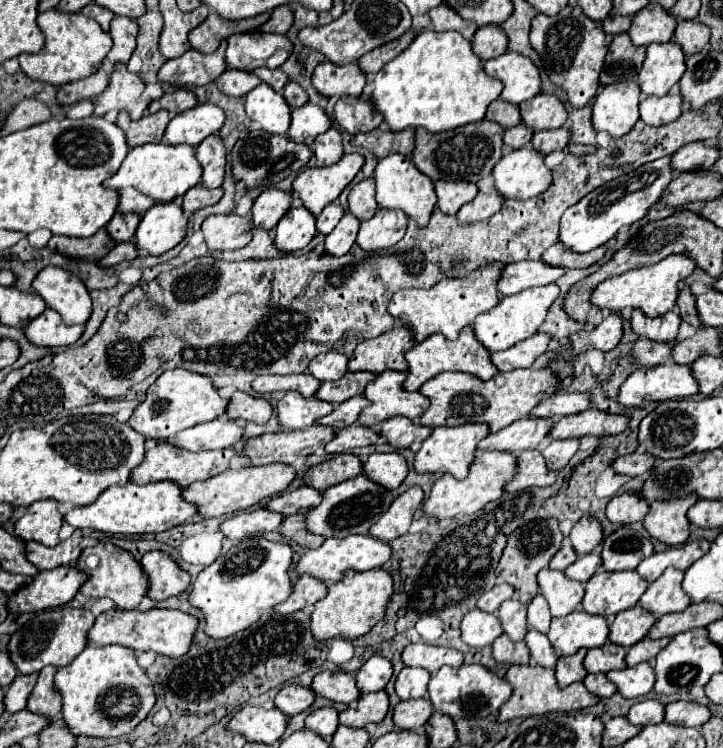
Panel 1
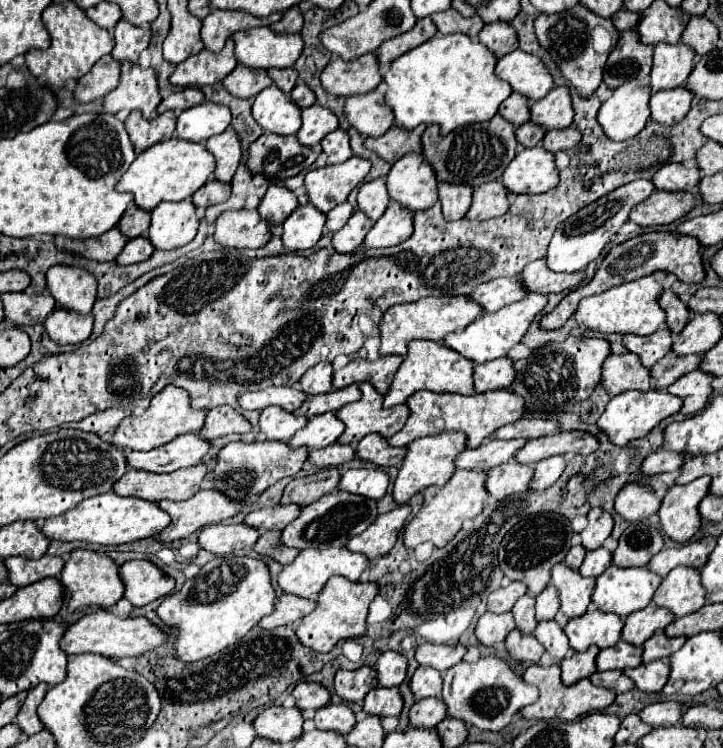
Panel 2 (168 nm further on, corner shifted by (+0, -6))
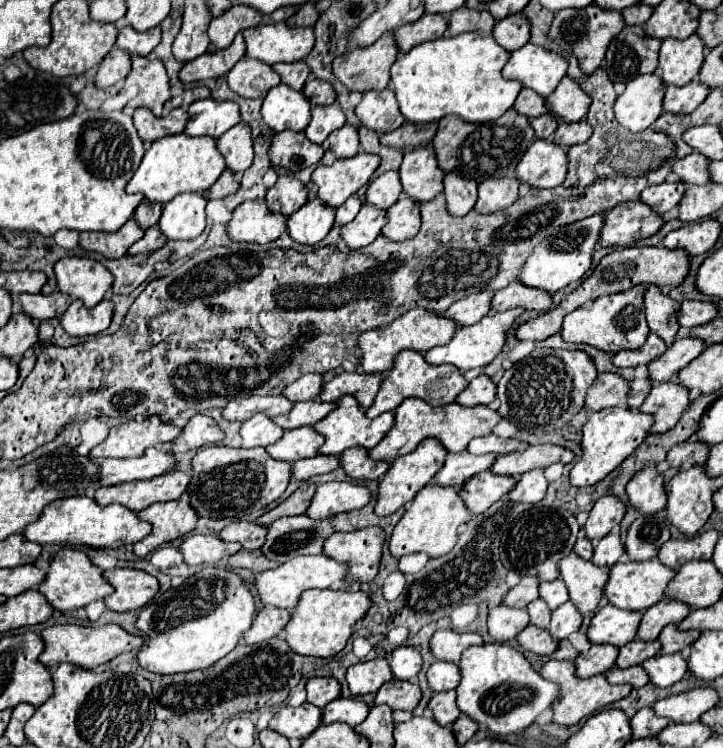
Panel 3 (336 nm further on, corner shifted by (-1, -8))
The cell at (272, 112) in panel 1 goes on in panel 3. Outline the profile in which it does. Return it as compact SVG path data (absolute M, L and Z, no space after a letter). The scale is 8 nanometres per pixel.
M281 83L265 95L261 117L275 133L303 131L311 121L309 101L301 91L293 91Z

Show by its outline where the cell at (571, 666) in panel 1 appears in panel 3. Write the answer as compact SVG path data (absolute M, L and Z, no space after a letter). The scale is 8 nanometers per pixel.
M591 645L587 653L579 653L575 663L575 675L577 677L591 677L605 673L609 667L613 667L617 659L619 649L615 645Z

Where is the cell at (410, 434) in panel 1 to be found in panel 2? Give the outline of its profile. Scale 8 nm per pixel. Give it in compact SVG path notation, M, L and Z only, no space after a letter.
M366 435L356 445L356 457L368 463L374 463L378 467L392 467L400 465L406 455L406 447L388 447L386 439L380 439L380 435Z

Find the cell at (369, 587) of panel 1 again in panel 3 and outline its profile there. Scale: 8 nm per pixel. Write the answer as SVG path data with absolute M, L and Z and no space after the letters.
M309 589L301 595L299 605L291 621L285 627L285 639L289 647L299 655L313 655L313 657L333 657L345 645L353 633L353 627L371 607L371 597L365 591L343 591L343 589Z

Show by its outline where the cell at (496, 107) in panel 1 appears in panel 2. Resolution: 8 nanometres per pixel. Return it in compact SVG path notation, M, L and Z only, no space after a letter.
M512 93L498 109L498 113L508 119L510 123L514 123L516 127L524 125L526 121L530 121L530 101L524 95Z

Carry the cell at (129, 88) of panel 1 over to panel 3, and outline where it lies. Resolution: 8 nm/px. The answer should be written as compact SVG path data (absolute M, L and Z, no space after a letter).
M131 57L131 73L127 75L123 89L137 87L137 95L127 103L127 107L147 107L155 117L161 117L163 103L171 97L169 79L161 61L149 61L147 57Z

